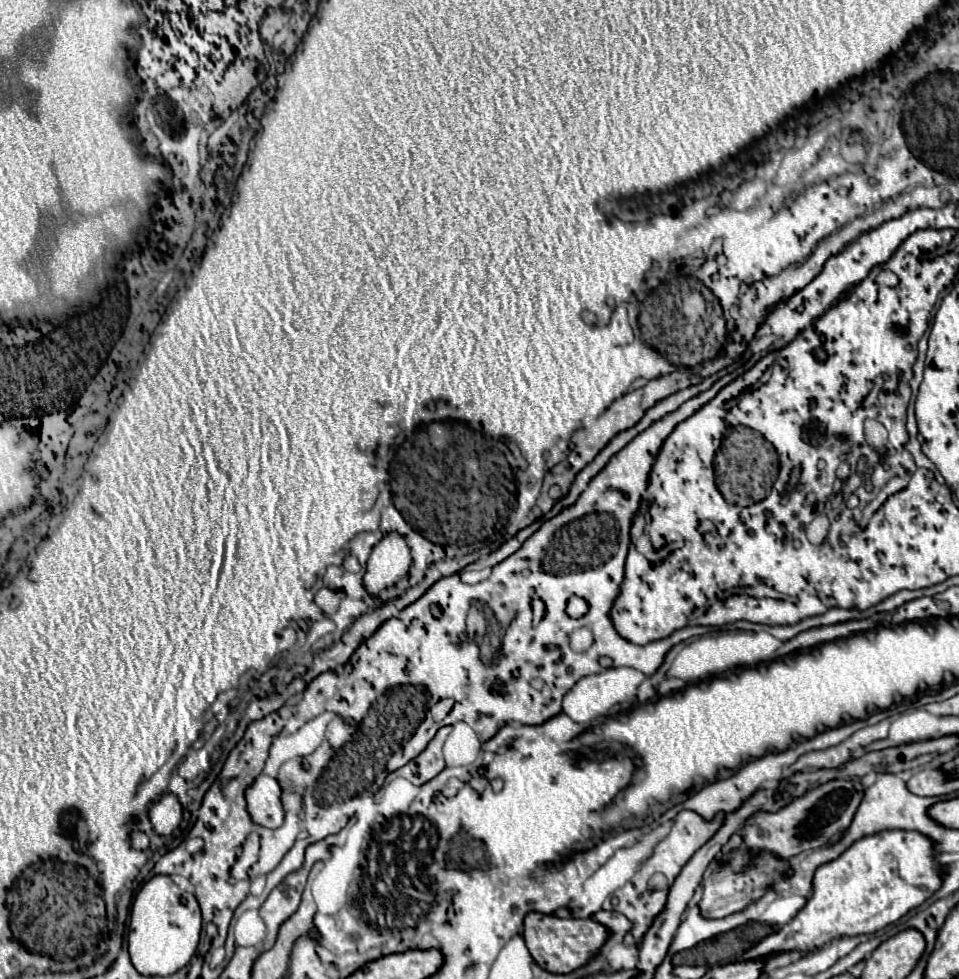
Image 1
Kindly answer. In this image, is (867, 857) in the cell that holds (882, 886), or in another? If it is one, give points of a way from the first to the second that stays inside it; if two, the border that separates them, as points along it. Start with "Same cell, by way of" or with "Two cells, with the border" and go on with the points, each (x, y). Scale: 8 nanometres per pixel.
Same cell, by way of (876, 869)

